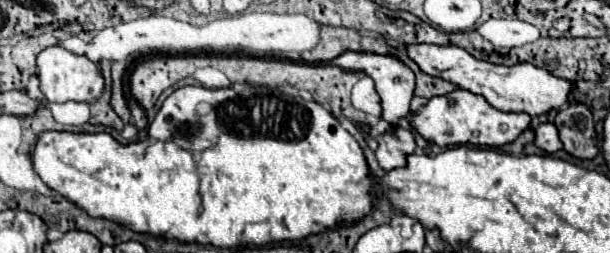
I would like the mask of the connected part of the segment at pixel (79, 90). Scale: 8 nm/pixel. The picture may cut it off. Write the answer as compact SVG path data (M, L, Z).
M59 45L47 47L37 55L37 77L41 81L41 93L47 101L65 103L65 101L85 101L91 103L99 99L103 91L103 75L97 63L91 63L85 55L75 55Z

